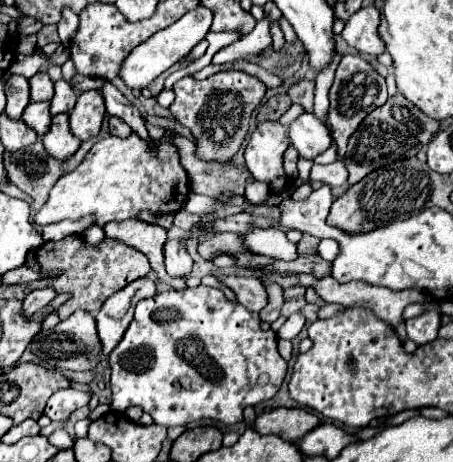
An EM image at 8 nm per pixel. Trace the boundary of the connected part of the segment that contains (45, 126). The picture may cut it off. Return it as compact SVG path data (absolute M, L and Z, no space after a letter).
M44 101L44 103L30 103L26 109L24 109L24 115L22 115L22 121L26 121L38 135L44 135L48 133L50 129L50 111L48 111L50 103Z

